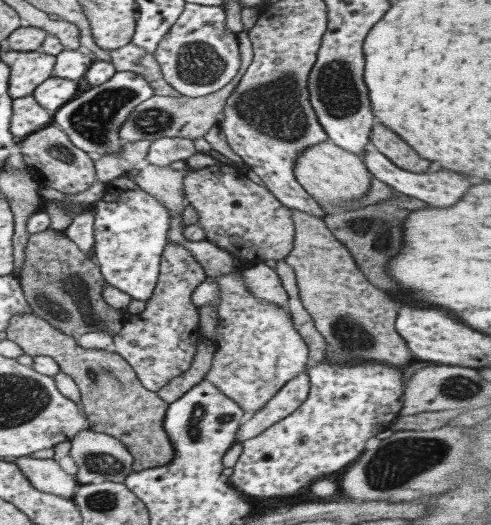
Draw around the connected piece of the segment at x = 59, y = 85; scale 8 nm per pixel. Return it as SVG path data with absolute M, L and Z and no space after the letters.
M53 75L34 90L32 97L54 115L62 105L74 99L77 87L78 81L62 79Z

